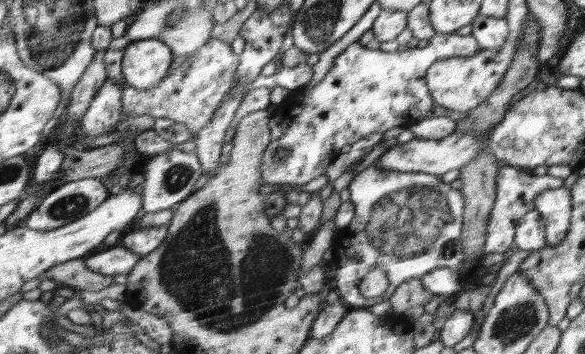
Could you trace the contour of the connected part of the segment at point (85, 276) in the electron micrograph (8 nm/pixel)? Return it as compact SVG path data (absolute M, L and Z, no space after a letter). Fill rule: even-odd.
M82 258L56 266L46 275L43 275L40 280L44 280L47 277L55 280L58 286L74 288L77 291L93 290L96 292L116 285L116 278L114 276L107 276L106 274L91 270L87 266L87 260Z

